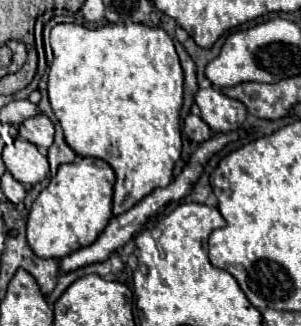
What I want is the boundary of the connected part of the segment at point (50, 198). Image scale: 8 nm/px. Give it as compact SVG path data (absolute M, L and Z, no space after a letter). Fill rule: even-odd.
M98 158L80 160L78 164L62 164L28 212L26 238L38 258L60 260L78 248L90 246L112 218L114 170Z

